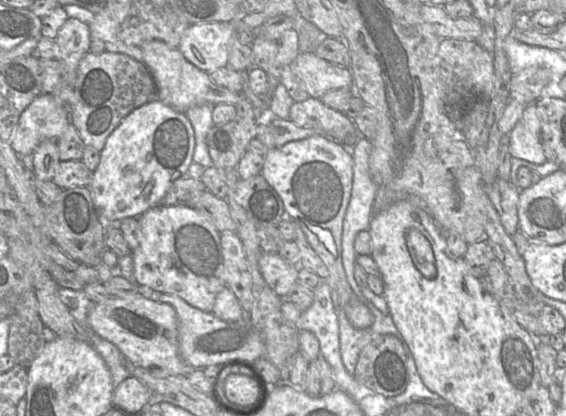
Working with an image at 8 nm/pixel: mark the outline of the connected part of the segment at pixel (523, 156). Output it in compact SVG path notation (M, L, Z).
M535 104L525 107L521 119L507 135L507 145L512 158L536 165L548 161L543 150L541 122Z

